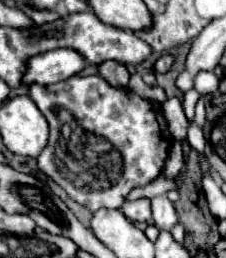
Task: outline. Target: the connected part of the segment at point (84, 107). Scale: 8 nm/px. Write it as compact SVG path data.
M99 74L73 76L69 80L41 86L31 84L29 96L43 112L49 122L49 144L37 158L41 172L53 178L73 200L89 208L91 212L103 208L123 206L127 194L137 186L147 186L157 178L165 166L171 132L167 130L167 120L163 118L161 106L141 98L129 88L115 88L107 84Z

